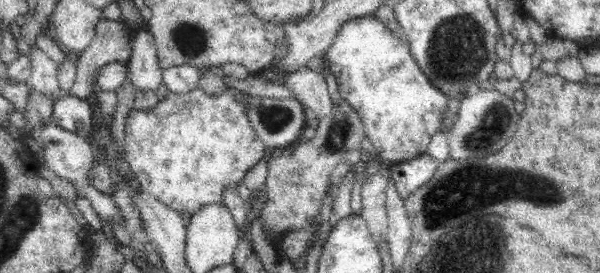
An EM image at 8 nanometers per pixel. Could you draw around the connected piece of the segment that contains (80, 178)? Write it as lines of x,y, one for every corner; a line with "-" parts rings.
51,124
43,128
39,142
42,144
43,162
46,161
47,165
55,172
55,175
71,182
77,193
84,195
91,202
100,219
105,219
110,225
117,224
117,217
119,217
117,204
113,202
110,194
97,191
89,182
88,173
91,167
94,166
93,149
89,145
89,141
59,127
57,124

